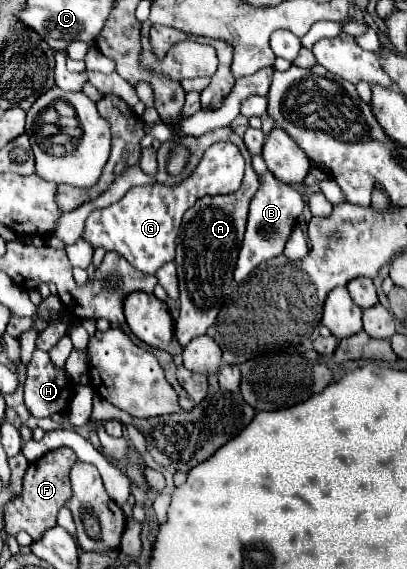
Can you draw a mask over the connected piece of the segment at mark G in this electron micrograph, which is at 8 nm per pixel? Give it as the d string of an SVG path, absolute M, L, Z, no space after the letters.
M231 142L213 144L193 176L183 180L181 184L167 188L161 184L155 186L135 186L131 188L119 202L93 210L85 222L85 240L91 242L93 248L103 246L105 250L113 250L121 254L129 264L145 274L155 274L165 262L175 258L175 238L181 226L183 214L201 198L201 196L225 195L235 192L243 180L243 156Z

